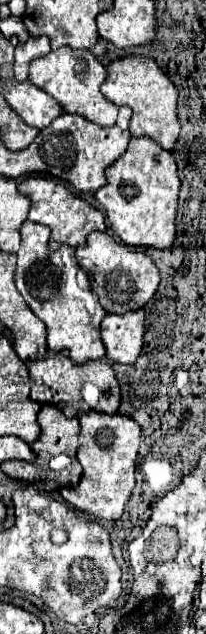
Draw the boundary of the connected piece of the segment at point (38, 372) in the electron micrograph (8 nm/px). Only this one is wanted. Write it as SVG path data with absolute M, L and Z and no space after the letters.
M47 351L45 359L27 361L31 375L31 399L39 403L49 403L61 409L67 417L79 417L83 411L95 410L101 413L117 413L121 403L121 389L111 363L107 361L87 361L85 365L75 365L67 351L53 353Z

